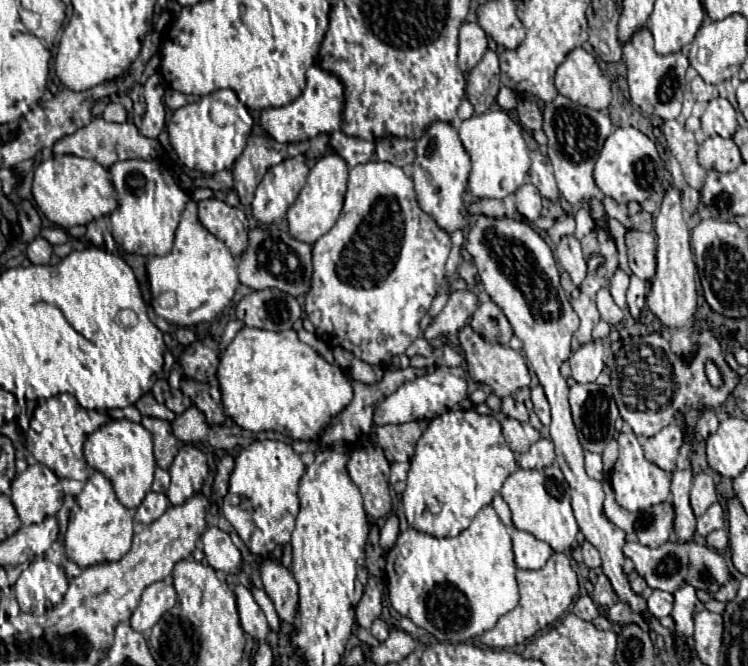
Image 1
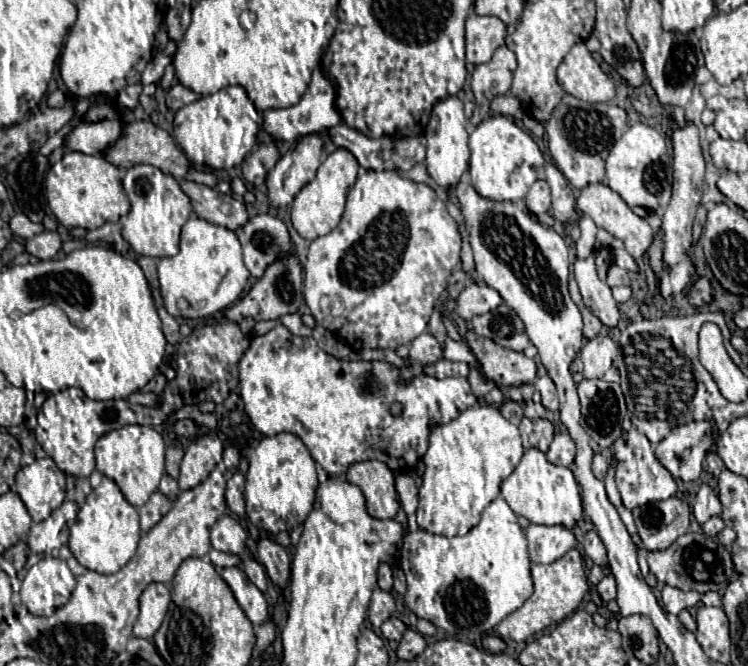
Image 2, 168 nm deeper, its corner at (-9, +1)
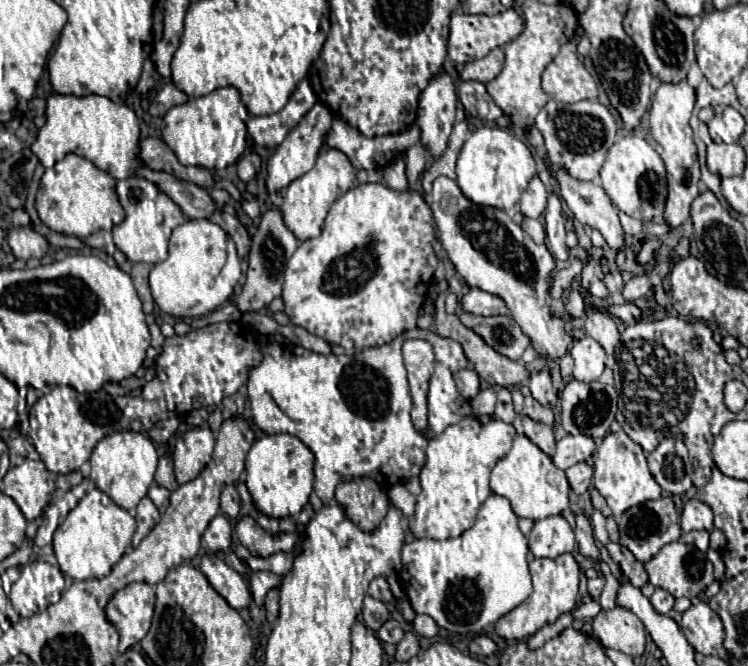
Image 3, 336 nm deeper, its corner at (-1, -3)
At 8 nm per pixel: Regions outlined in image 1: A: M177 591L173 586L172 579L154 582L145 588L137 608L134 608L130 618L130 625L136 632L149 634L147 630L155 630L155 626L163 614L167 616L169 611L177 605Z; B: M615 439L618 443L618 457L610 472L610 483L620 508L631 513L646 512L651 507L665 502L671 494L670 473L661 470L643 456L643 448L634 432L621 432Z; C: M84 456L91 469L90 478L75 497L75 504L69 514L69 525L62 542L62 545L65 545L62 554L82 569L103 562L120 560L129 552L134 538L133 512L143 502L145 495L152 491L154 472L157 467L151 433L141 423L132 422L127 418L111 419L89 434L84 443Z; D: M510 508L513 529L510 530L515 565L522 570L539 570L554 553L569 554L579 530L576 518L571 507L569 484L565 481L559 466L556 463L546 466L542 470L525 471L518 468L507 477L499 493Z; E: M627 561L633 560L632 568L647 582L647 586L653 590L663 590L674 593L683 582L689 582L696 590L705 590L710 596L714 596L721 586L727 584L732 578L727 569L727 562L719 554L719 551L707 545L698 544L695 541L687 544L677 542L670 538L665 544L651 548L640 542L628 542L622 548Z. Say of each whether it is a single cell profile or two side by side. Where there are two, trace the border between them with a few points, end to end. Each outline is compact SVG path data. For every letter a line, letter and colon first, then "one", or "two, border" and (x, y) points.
A: one
B: one
C: two, border (91, 470), (98, 470), (110, 482), (116, 497), (132, 512)
D: two, border (513, 528), (529, 531), (543, 540), (554, 552)
E: one

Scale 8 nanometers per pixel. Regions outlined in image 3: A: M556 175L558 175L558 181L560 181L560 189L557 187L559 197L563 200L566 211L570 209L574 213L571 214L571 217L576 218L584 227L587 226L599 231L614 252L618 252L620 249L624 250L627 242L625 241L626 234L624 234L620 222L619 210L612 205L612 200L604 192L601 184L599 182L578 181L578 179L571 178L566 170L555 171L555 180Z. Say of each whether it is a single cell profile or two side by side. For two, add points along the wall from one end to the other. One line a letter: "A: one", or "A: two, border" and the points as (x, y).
A: one

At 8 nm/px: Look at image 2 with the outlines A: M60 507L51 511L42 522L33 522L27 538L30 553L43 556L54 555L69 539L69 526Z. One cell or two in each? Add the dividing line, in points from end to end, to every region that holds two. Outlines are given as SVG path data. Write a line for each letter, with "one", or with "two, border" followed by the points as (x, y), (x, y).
A: one

